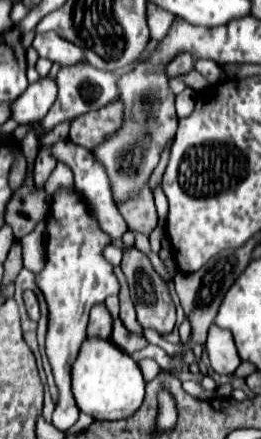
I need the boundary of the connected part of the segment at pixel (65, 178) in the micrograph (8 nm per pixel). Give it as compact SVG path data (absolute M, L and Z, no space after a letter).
M58 162L45 185L49 197L53 197L61 189L73 189L73 173L63 162Z

